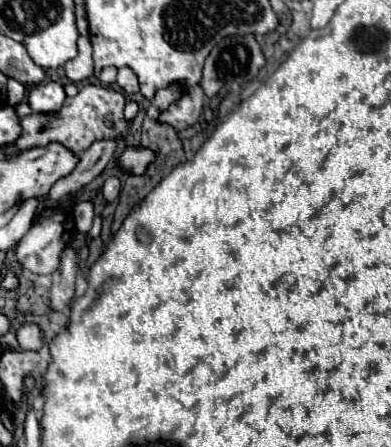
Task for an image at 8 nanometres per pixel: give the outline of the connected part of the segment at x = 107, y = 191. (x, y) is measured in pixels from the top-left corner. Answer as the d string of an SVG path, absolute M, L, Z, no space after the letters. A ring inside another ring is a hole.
M110 176L110 178L104 182L102 192L104 192L104 198L106 198L108 202L116 200L118 194L120 194L120 178L118 178L118 176Z

